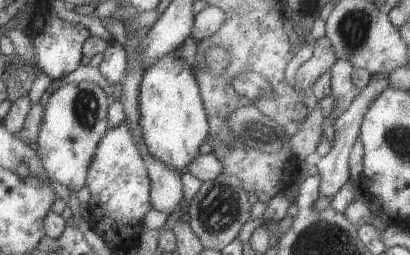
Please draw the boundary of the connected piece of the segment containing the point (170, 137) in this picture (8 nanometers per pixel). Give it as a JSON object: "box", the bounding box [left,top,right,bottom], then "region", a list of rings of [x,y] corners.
{"box":[138,53,209,175],"region":[[[174,53],[155,60],[143,71],[138,90],[138,125],[147,152],[180,175],[200,153],[198,147],[209,130],[199,87],[191,72],[190,60],[180,61]]]}

